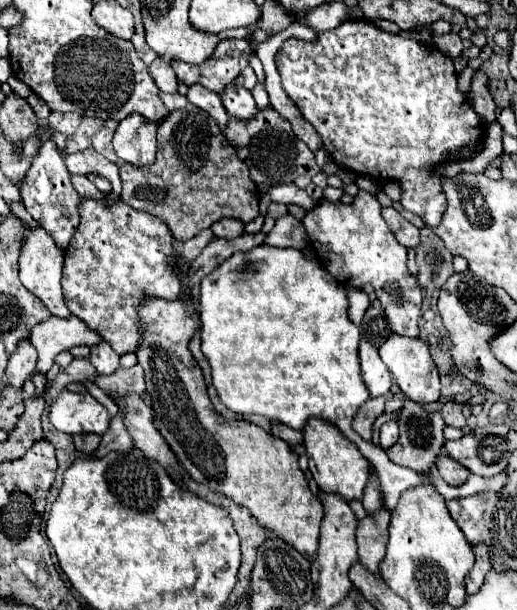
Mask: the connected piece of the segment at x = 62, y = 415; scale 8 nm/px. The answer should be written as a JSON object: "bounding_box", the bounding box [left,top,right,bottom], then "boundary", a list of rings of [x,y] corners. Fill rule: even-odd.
{"bounding_box":[50,392,108,434],"boundary":[[[60,392],[50,404],[50,422],[68,434],[106,434],[108,410],[88,392]]]}

